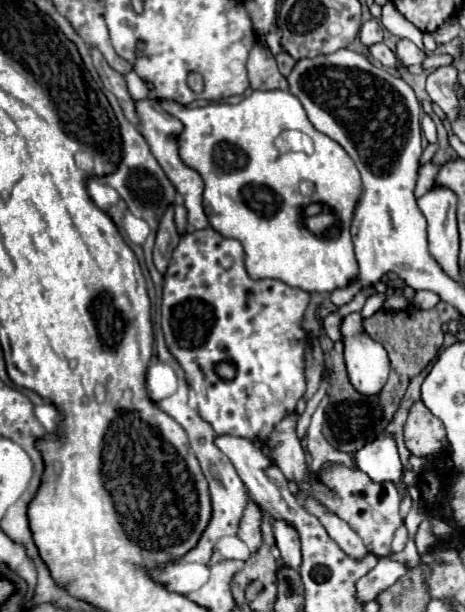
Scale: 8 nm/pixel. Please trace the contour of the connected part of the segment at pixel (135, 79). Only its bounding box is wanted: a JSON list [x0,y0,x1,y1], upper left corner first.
[126,72,148,102]

